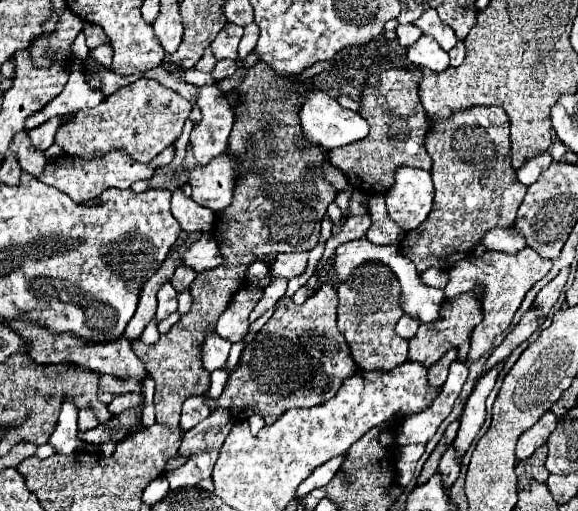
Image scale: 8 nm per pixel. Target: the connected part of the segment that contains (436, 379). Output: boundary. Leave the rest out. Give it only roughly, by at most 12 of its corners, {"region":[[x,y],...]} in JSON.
{"region":[[448,349],[442,359],[428,367],[428,385],[442,387],[448,365],[458,357],[456,349]]}

